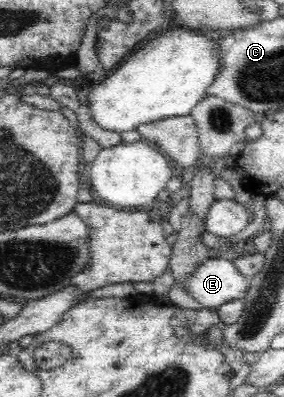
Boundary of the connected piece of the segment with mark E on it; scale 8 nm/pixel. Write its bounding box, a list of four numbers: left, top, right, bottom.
[185,256,249,309]

